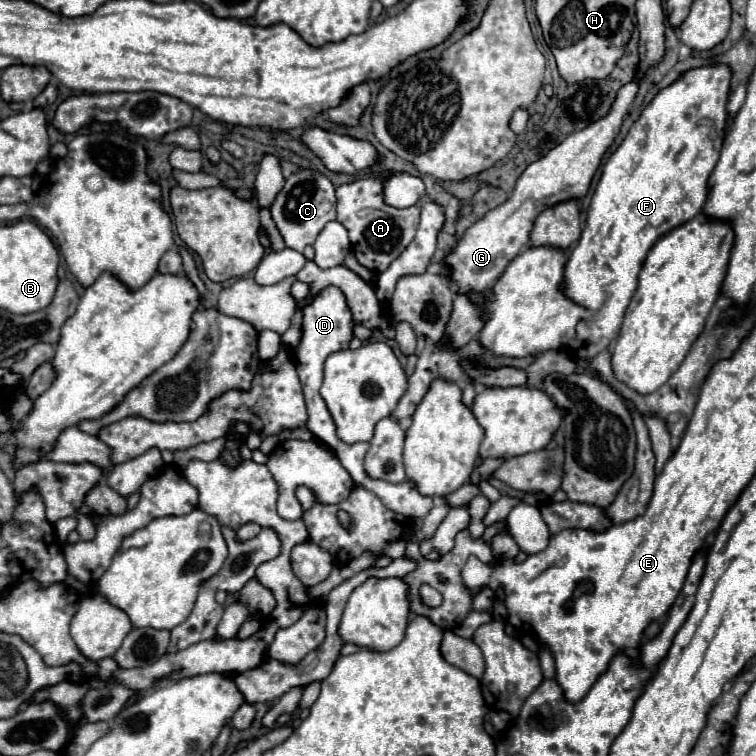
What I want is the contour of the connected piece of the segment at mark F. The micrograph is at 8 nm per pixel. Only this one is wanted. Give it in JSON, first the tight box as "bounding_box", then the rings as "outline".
{"bounding_box":[562,67,730,363],"outline":[[[698,67],[686,71],[676,83],[662,89],[652,103],[642,111],[640,119],[630,127],[622,145],[610,155],[602,169],[600,183],[592,195],[586,213],[586,223],[578,245],[570,251],[564,267],[562,293],[580,307],[592,311],[590,319],[576,325],[576,337],[570,341],[570,357],[576,363],[586,363],[602,353],[618,335],[630,297],[638,285],[638,271],[652,245],[670,229],[694,219],[708,195],[708,177],[718,161],[722,137],[726,129],[726,103],[730,95],[730,67]]]}

